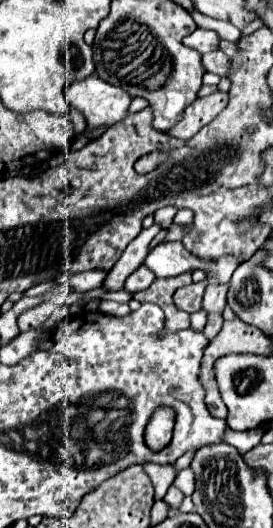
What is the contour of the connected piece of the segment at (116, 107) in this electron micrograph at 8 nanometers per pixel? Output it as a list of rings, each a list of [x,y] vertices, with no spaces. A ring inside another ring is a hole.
[[[96,74],[68,84],[66,100],[86,116],[88,128],[120,122],[128,116],[128,106],[132,102],[122,88],[100,80]]]

